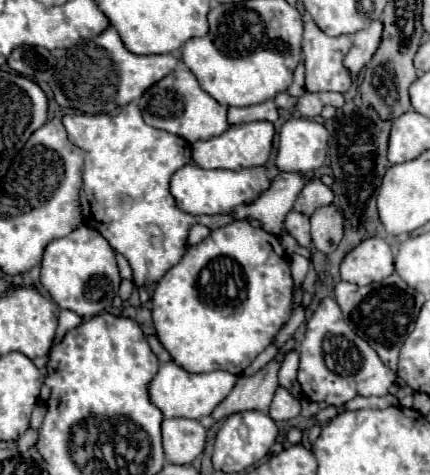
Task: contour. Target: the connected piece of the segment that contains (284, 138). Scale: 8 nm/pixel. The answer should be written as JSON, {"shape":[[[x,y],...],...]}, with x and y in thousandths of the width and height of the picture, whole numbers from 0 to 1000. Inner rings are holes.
{"shape":[[[677,248],[649,282],[644,349],[667,362],[723,362],[756,337],[760,274],[723,248]]]}

